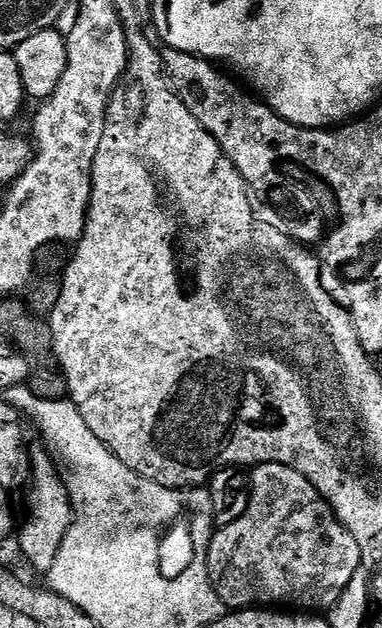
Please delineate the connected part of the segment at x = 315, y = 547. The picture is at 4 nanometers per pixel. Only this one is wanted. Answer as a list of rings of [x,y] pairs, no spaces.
[[[280,463],[253,466],[251,473],[254,474],[250,481],[248,477],[248,496],[244,508],[230,519],[235,521],[225,522],[227,525],[211,539],[210,549],[205,550],[206,566],[216,595],[234,611],[251,607],[289,607],[294,611],[333,609],[348,583],[359,576],[358,564],[364,558],[364,550],[344,526],[322,518],[323,506],[304,475]]]

